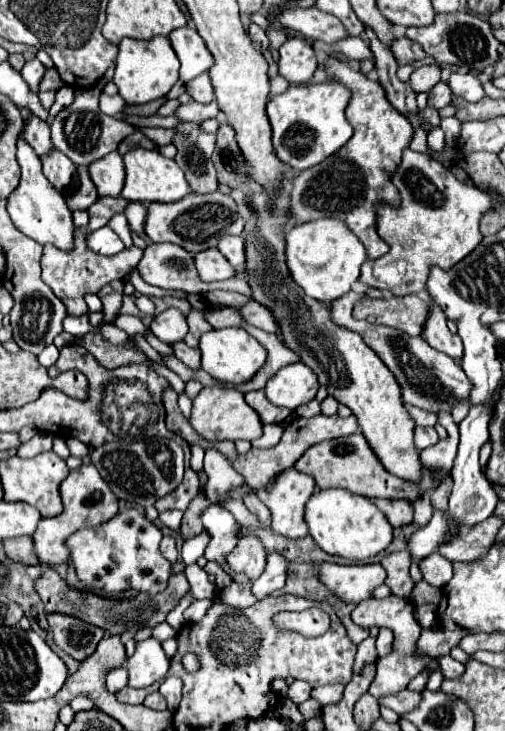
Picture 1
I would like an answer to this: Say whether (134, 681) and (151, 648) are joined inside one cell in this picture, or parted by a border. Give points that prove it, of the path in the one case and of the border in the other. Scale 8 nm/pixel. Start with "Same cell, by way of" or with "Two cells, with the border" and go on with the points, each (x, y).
Same cell, by way of (144, 673)

